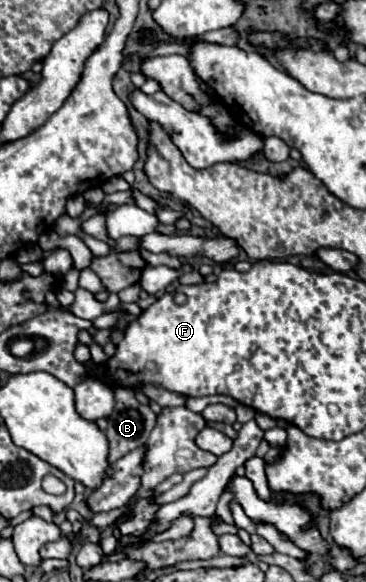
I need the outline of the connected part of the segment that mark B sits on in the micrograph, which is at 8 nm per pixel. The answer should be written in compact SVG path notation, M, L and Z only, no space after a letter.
M115 389L115 409L107 417L107 441L109 441L109 457L107 461L113 465L117 459L127 453L139 449L149 439L157 423L157 415L135 399L133 389Z

